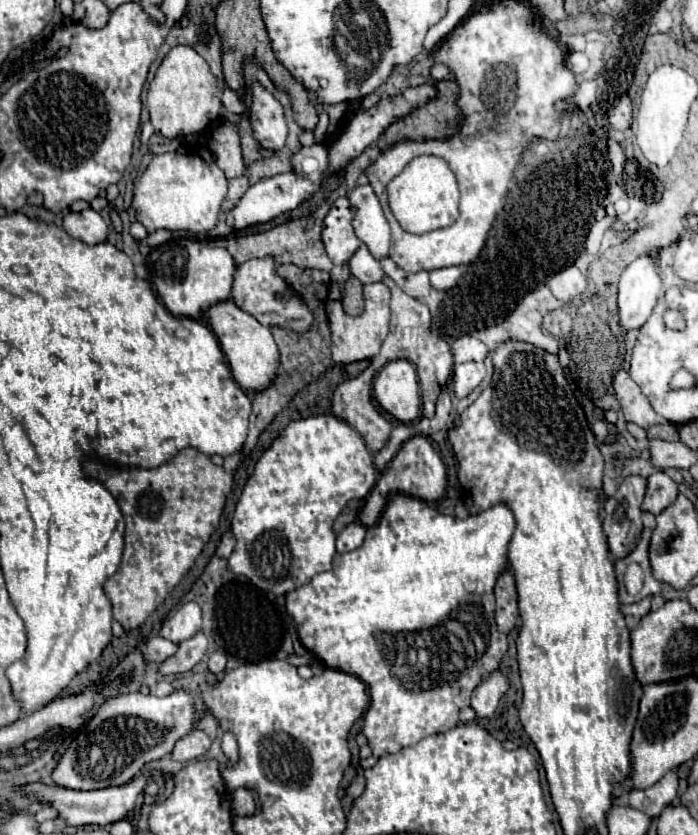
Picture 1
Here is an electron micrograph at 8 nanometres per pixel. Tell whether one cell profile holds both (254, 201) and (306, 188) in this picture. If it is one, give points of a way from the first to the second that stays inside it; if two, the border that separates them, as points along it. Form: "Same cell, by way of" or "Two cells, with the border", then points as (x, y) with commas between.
Same cell, by way of (274, 204)

